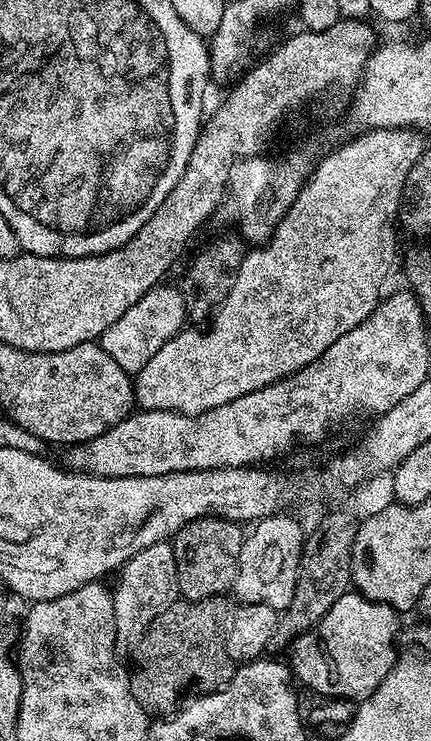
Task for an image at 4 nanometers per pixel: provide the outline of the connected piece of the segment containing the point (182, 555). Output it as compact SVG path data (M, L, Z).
M203 516L182 526L171 541L178 566L179 595L186 600L224 596L227 588L229 591L235 585L245 535L245 529L237 521L223 520L221 516Z

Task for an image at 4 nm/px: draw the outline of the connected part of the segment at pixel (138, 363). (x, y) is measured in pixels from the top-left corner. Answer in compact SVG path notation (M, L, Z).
M154 287L138 298L138 302L134 302L134 306L118 318L118 322L111 324L100 335L98 343L102 350L106 350L106 354L110 354L110 358L114 358L114 362L130 374L140 372L142 366L146 366L146 362L150 362L150 358L154 358L154 354L158 354L158 350L162 350L162 346L166 346L166 342L170 342L170 338L177 336L185 327L183 291L179 287L164 287Z

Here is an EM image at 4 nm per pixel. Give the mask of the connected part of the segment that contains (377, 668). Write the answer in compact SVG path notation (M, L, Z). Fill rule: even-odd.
M350 590L330 606L330 610L308 632L290 645L290 667L305 689L349 702L366 699L390 674L398 655L398 637L402 632L401 613L388 604L366 598Z

